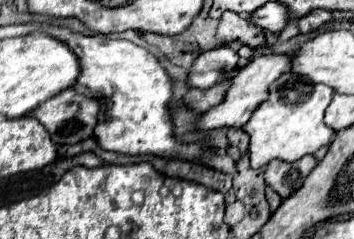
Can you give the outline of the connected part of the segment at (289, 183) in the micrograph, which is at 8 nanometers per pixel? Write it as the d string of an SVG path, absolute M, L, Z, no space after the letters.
M307 155L295 163L285 163L285 161L271 161L265 167L265 181L271 185L283 199L287 199L293 191L297 191L307 175L315 169L317 161L313 155Z

